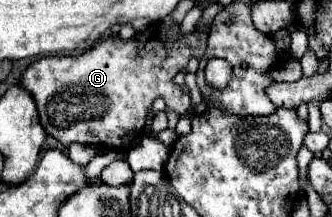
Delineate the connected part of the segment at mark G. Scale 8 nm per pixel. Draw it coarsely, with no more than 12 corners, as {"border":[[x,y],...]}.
{"border":[[150,23],[82,55],[42,57],[20,85],[64,147],[126,151],[154,99],[204,57],[210,25]]}

